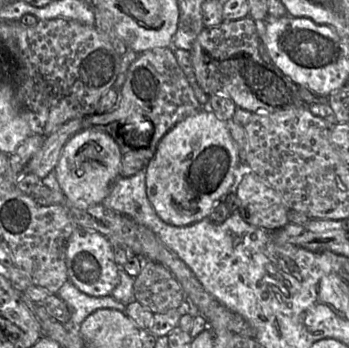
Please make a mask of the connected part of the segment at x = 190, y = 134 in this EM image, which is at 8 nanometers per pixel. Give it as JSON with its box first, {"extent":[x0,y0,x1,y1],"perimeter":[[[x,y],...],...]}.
{"extent":[145,108,248,226],"perimeter":[[[203,108],[178,122],[158,143],[155,155],[145,165],[147,198],[162,221],[188,226],[206,219],[215,204],[235,189],[241,170],[248,171],[240,163],[227,122]]]}

